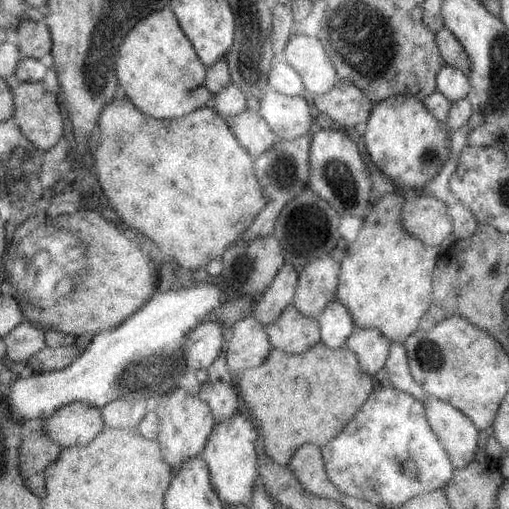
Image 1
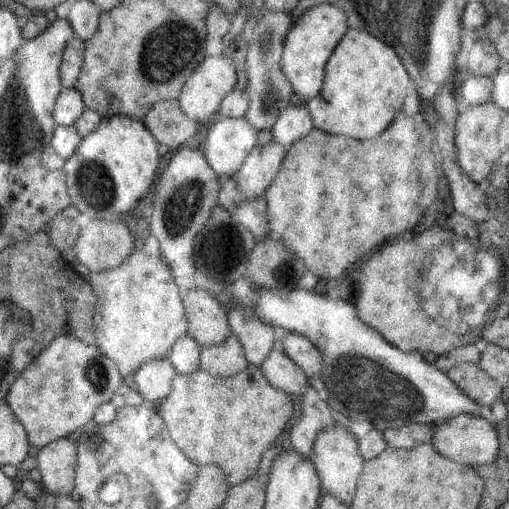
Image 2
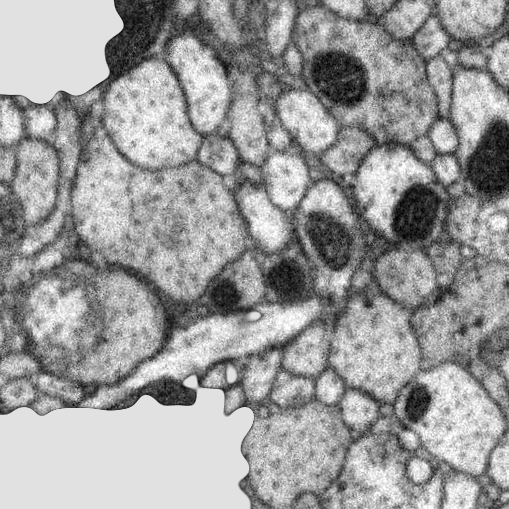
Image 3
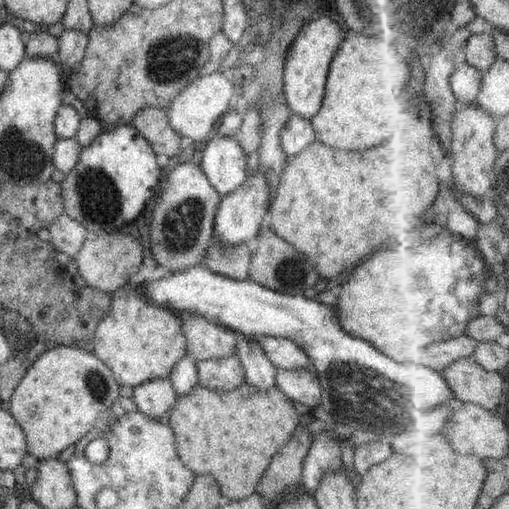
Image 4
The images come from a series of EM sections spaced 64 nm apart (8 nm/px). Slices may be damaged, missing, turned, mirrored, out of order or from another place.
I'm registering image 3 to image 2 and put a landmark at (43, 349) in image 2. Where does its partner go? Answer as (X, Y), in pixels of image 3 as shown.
(470, 375)

